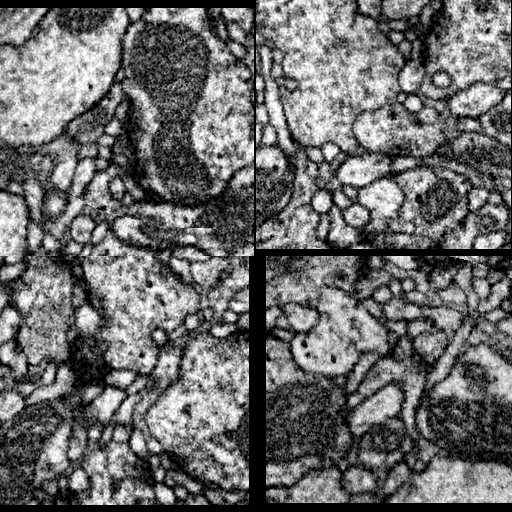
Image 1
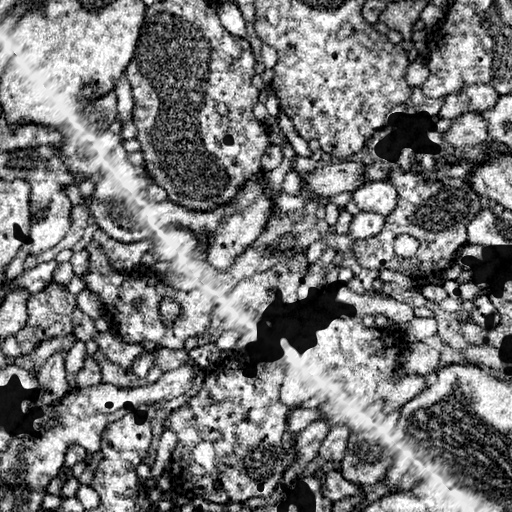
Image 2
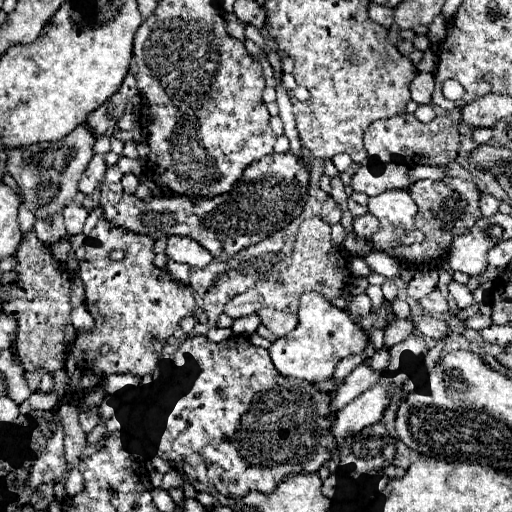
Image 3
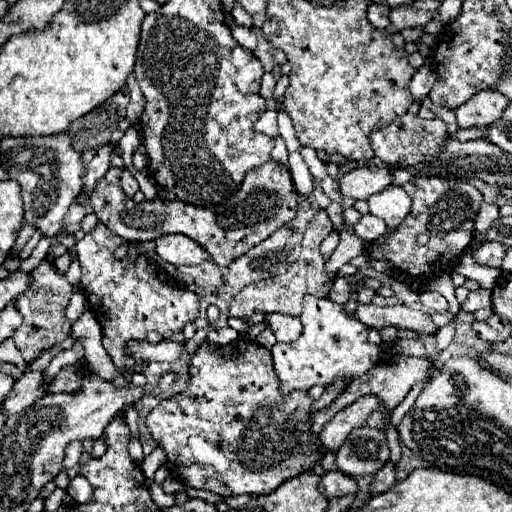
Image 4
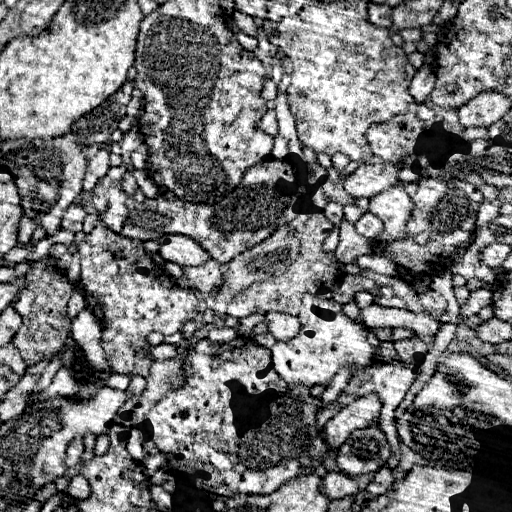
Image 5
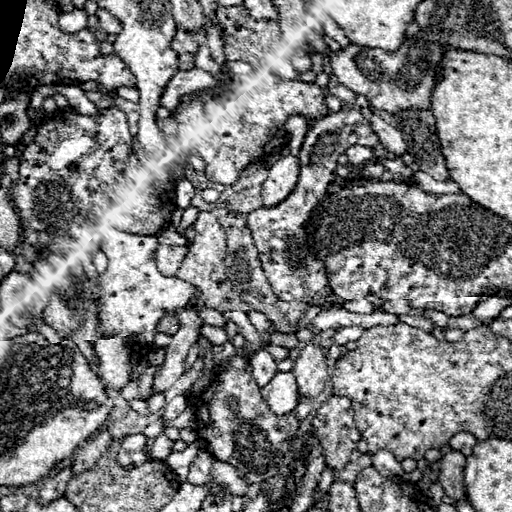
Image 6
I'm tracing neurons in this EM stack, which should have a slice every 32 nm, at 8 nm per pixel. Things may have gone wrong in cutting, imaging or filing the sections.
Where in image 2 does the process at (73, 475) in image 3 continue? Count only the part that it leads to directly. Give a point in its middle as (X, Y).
(86, 494)

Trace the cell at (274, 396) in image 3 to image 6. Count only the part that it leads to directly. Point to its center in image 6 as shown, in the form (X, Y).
(78, 180)

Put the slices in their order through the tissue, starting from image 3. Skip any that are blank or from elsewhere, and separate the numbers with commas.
3, 1, 5, 4, 6, 2

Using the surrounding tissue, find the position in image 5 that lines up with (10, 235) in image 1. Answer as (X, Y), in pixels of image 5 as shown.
(2, 224)

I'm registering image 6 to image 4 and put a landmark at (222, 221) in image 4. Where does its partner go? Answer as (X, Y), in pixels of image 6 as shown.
(293, 231)

